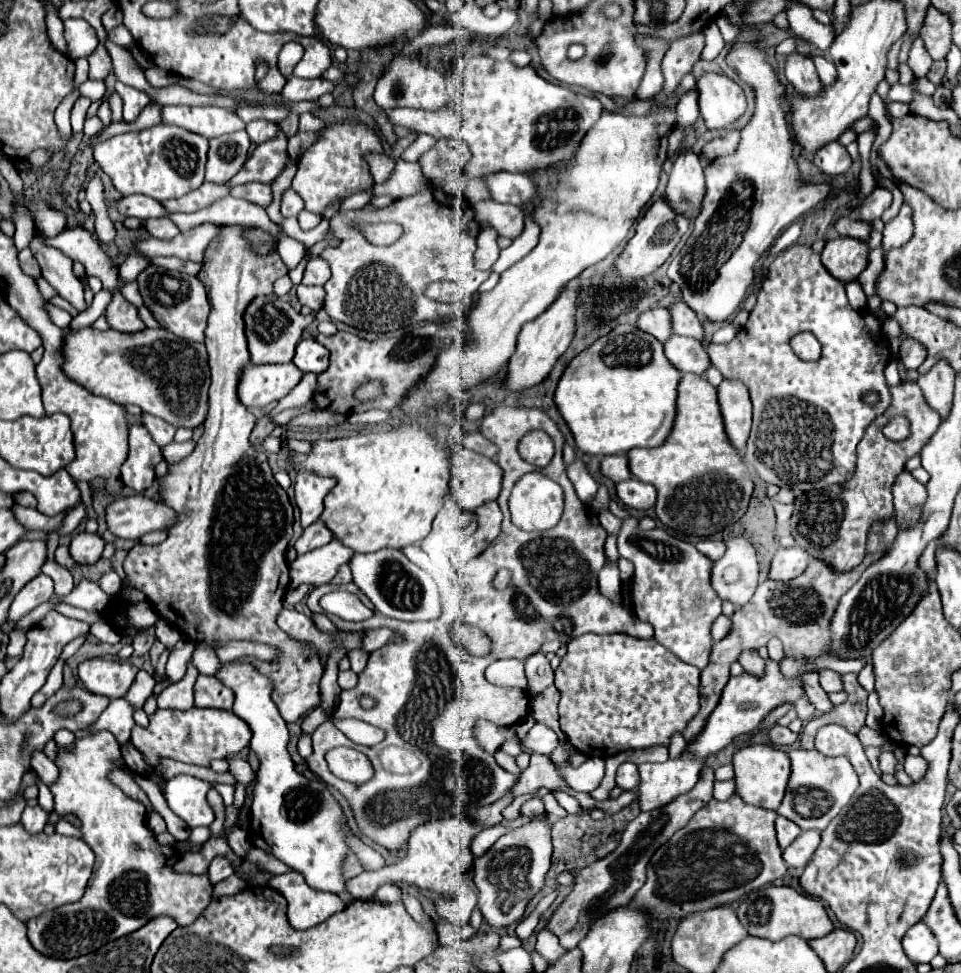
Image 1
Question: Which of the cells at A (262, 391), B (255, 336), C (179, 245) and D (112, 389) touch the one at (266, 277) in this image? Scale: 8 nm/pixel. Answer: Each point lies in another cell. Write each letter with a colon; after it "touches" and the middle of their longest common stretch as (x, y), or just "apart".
A: touches (236, 389)
B: touches (244, 323)
C: touches (210, 243)
D: touches (210, 381)

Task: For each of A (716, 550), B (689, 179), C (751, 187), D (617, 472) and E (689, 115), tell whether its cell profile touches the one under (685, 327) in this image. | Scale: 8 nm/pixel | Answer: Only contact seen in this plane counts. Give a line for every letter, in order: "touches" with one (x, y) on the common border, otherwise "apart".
A: apart
B: apart
C: touches (691, 309)
D: apart
E: apart

